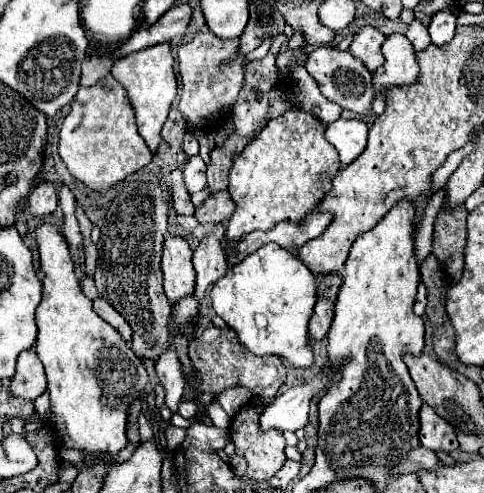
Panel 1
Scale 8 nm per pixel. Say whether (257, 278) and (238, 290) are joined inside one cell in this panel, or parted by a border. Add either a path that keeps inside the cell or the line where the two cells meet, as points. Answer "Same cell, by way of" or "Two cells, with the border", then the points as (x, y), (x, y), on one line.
Same cell, by way of (247, 284)

